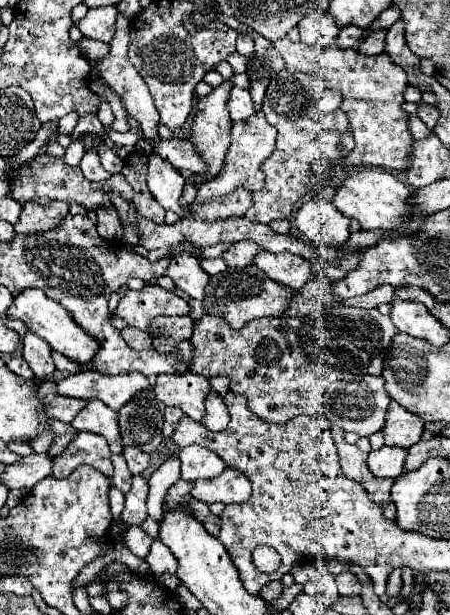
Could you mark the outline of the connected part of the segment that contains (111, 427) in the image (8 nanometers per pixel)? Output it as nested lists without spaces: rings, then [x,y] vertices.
[[[89,400],[89,404],[77,414],[77,418],[71,424],[77,430],[105,436],[111,452],[121,454],[123,442],[121,442],[121,434],[119,434],[119,416],[111,408],[103,406],[103,402]]]

